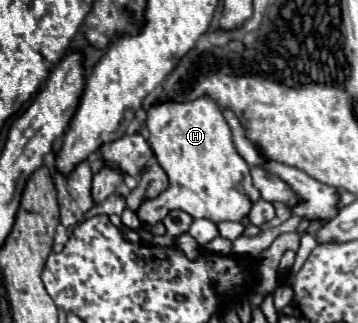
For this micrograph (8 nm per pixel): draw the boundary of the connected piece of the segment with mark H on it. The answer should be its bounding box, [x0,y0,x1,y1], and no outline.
[137,96,261,226]

